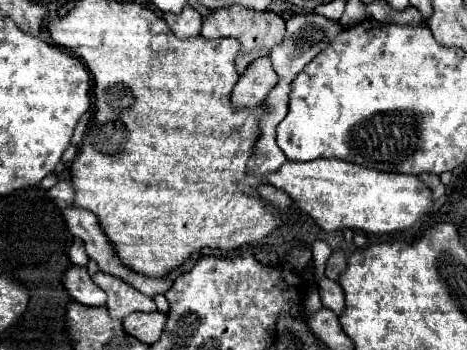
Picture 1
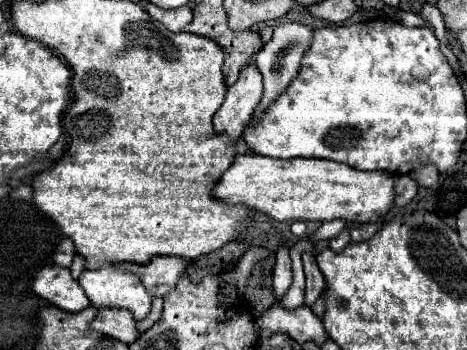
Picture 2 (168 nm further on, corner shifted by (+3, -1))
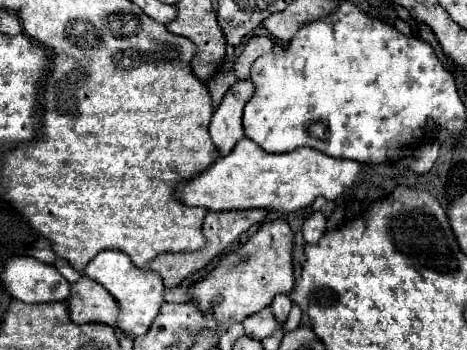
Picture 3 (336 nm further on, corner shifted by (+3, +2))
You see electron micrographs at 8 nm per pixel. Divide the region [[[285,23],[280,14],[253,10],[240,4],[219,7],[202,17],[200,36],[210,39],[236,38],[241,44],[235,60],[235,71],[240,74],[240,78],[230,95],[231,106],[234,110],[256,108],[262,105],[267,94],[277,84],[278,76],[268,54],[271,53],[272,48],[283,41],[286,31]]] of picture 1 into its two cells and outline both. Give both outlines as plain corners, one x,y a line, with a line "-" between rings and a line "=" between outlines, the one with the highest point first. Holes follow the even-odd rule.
231,4
210,11
202,17
200,36
210,39
236,38
241,46
235,60
235,71
243,75
247,66
262,56
268,56
272,48
281,44
285,37
285,23
280,14
271,11
258,11
240,4
=
268,56
258,58
240,75
230,95
234,110
256,108
262,105
267,94
277,84
278,76

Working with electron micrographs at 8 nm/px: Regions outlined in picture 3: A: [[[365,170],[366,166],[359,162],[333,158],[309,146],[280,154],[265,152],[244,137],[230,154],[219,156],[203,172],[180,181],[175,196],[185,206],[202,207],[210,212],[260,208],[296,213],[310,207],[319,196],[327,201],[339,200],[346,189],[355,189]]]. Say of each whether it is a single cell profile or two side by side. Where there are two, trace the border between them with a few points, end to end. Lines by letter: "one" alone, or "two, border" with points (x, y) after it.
A: one

